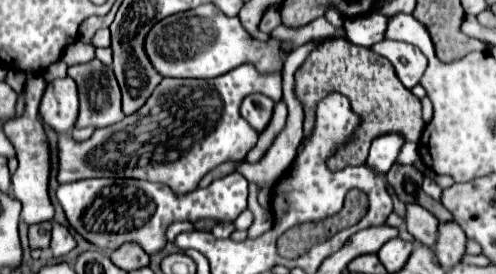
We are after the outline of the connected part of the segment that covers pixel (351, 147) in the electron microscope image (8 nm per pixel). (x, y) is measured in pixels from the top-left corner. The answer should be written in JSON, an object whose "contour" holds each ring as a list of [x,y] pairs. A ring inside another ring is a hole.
{"contour":[[[344,38],[324,40],[316,50],[312,50],[312,54],[294,74],[294,94],[304,108],[304,134],[312,132],[316,102],[324,98],[324,94],[334,90],[344,94],[344,80],[346,80],[346,96],[352,104],[352,110],[360,114],[362,122],[354,138],[348,142],[348,146],[338,150],[328,160],[328,168],[332,172],[342,170],[346,166],[364,164],[364,160],[368,158],[370,142],[376,138],[376,134],[400,132],[410,142],[420,140],[420,134],[424,130],[420,100],[408,88],[404,88],[404,84],[398,80],[392,64],[386,58],[380,58],[372,54],[370,48],[356,46]]]}

